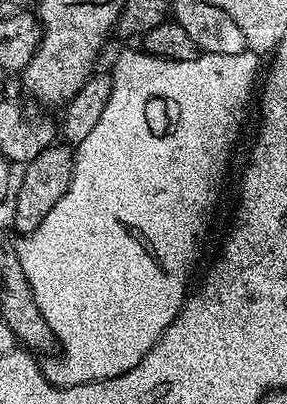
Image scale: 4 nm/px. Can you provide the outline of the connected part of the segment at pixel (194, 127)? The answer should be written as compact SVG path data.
M141 48L126 50L118 58L112 69L110 79L110 95L108 104L104 104L104 112L100 112L100 120L88 132L83 142L77 143L74 156L74 175L70 186L60 196L56 208L44 216L40 228L36 228L25 239L26 242L18 250L18 258L22 261L24 276L28 276L28 284L36 296L36 304L48 324L52 328L57 345L62 346L63 358L55 362L45 363L46 379L54 386L79 386L85 382L103 382L106 378L117 380L126 374L160 340L160 336L176 320L182 310L182 304L188 297L186 285L190 282L190 273L194 270L194 261L198 258L198 245L202 242L202 233L206 230L206 221L210 218L210 209L218 198L218 185L226 174L226 165L230 162L230 149L238 138L238 129L242 126L242 117L246 114L246 105L250 102L250 93L254 90L254 81L258 78L259 55L247 48L239 54L204 54L199 53L196 60L168 60L148 54Z

